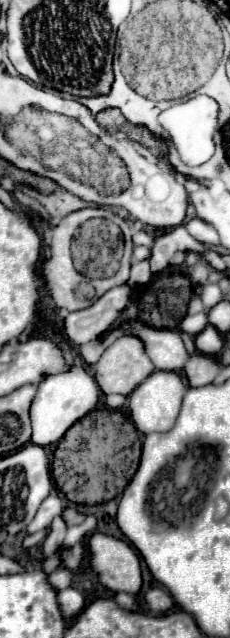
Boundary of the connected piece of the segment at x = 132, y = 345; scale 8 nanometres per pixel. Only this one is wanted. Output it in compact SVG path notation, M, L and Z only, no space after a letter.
M120 337L106 347L96 367L96 381L100 389L120 395L130 395L156 367L146 353L140 337Z

